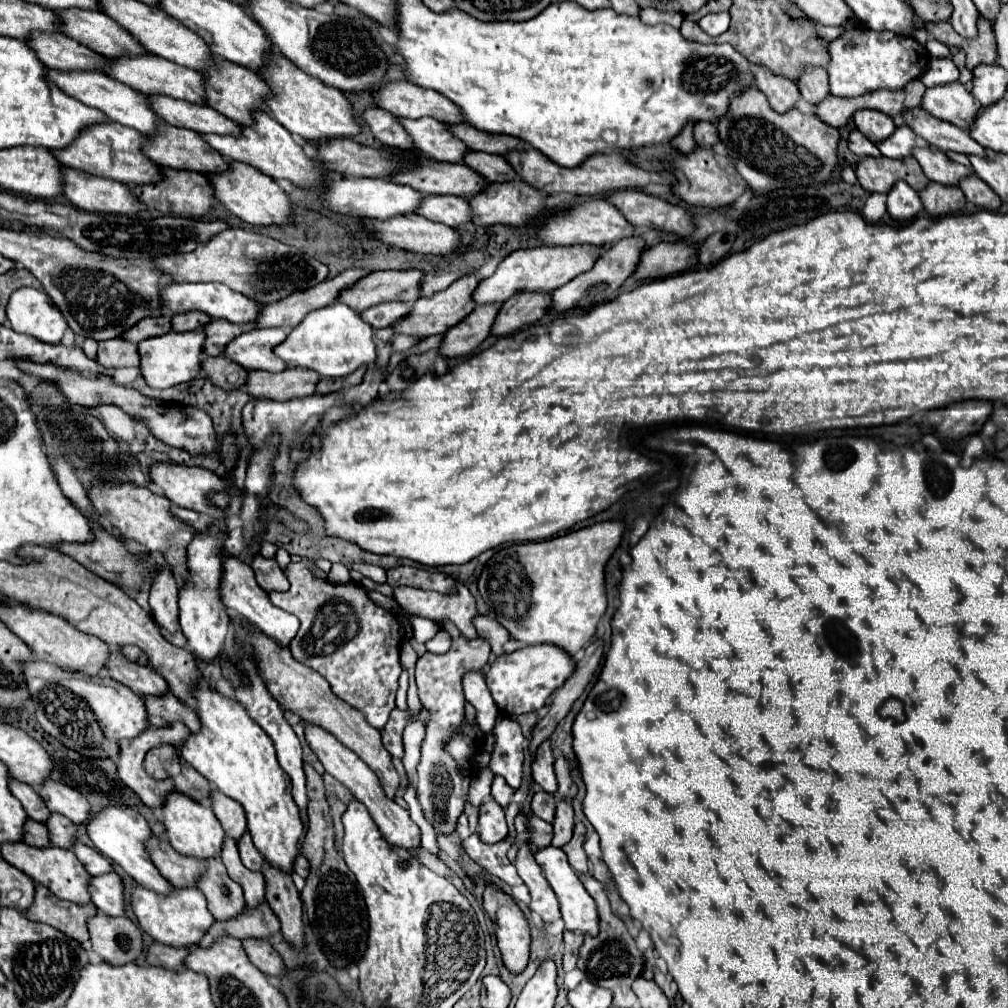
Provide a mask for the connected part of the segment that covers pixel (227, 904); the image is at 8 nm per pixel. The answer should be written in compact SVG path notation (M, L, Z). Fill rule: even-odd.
M206 859L208 867L200 875L196 887L204 893L208 901L208 909L214 915L214 919L224 921L226 917L234 917L234 913L240 913L246 905L242 887L232 881L226 873L226 867L220 859Z

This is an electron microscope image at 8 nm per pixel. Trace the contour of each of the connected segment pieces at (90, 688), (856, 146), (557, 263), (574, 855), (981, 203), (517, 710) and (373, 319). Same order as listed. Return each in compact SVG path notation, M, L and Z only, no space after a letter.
M26 661L22 673L42 729L68 749L74 749L86 757L110 757L116 761L116 741L136 737L148 725L146 707L142 707L140 695L110 677L70 673L46 661Z
M854 129L854 131L850 133L850 137L848 137L848 147L850 147L858 157L866 157L866 155L878 157L878 155L880 155L878 147L876 147L870 139L866 139L858 129Z
M572 245L572 247L534 247L534 249L518 249L512 251L496 269L496 273L488 279L484 279L478 289L474 291L474 301L480 303L504 303L508 301L514 293L520 291L542 291L550 293L572 277L586 273L592 269L596 259L600 257L602 247L594 245Z
M576 823L574 827L574 837L570 839L570 843L566 843L562 847L562 851L568 857L568 863L582 875L586 875L590 871L588 867L588 857L584 853L584 835L586 835L586 827L582 823Z
M968 175L960 181L960 187L970 203L974 203L980 209L990 209L996 211L1000 207L1000 197L978 177L978 175Z
M530 645L514 653L496 657L488 673L484 673L484 681L502 713L522 715L530 711L540 711L548 697L566 681L566 677L570 677L572 671L574 661L566 657L566 653L562 653L560 649L554 649L554 645Z
M390 301L390 303L380 303L372 309L362 311L362 319L366 323L370 323L374 329L380 327L390 327L402 319L406 319L410 313L410 305L402 303L402 301Z

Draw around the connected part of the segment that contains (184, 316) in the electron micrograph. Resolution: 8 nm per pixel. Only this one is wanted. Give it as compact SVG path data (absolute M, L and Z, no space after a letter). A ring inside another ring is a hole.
M188 311L188 313L176 313L172 317L174 331L194 331L208 325L212 319L202 311Z

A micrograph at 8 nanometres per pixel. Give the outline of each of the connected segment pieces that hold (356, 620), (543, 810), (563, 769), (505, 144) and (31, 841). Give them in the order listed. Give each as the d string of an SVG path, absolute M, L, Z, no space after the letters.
M302 559L300 563L290 563L286 569L286 577L290 581L290 589L286 593L272 591L270 601L272 605L296 615L300 619L298 637L294 637L290 651L292 657L314 671L318 671L328 683L336 697L350 703L354 709L362 711L370 725L376 729L382 729L386 725L390 711L396 707L396 691L398 691L398 679L402 673L400 667L400 621L394 613L378 607L370 601L370 597L364 593L360 585L334 585L324 579L316 579L310 573L310 561Z
M536 791L532 797L532 815L552 823L554 821L554 813L556 813L556 799L554 795L546 793L546 791Z
M556 757L554 771L556 771L556 779L558 779L558 791L556 791L556 795L560 799L566 799L574 783L572 783L572 775L570 775L570 769L568 769L568 763L566 763L564 757Z
M454 123L454 125L446 125L446 127L454 137L464 141L468 145L468 149L472 149L472 151L506 155L512 149L526 147L522 141L518 141L514 137L496 135L496 133L482 133L480 129L474 129L472 125L466 125L466 123Z
M26 819L24 833L22 833L22 841L26 845L32 845L32 847L48 847L50 845L46 827L42 823L34 821L34 819Z

